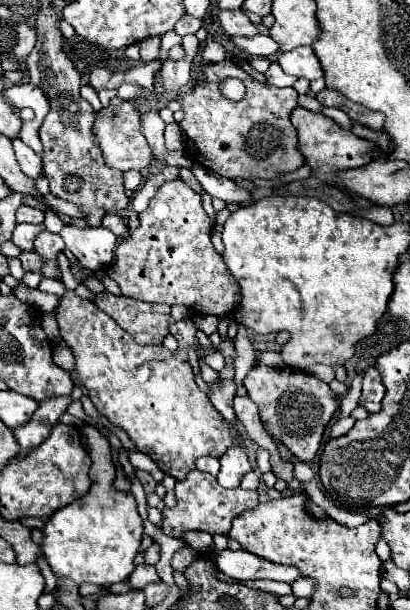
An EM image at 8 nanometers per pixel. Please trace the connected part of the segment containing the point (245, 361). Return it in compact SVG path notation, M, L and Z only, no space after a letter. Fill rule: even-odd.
M229 326L229 338L235 338L235 350L237 350L237 358L235 358L235 384L238 385L236 395L247 395L246 388L243 385L243 376L247 374L249 366L255 362L257 352L253 348L253 344L247 338L247 328L239 326L239 334L237 334L237 326Z

